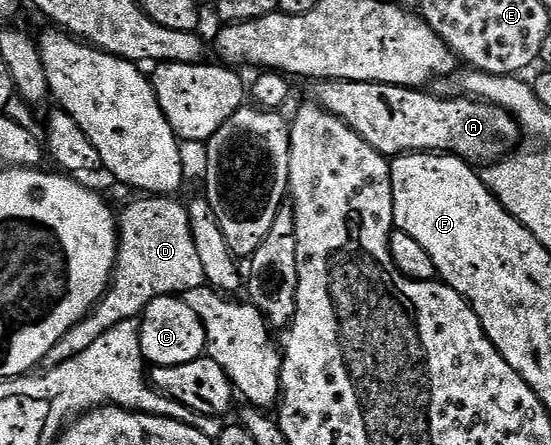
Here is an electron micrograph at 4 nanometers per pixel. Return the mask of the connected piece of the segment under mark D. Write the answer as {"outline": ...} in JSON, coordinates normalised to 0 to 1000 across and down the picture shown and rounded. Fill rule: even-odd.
{"outline":[[[254,440],[214,481],[214,551],[203,629],[167,703],[116,757],[125,798],[156,791],[171,764],[238,715],[252,717],[281,670],[332,665],[372,640],[367,582],[352,557],[341,474],[298,440]]]}

